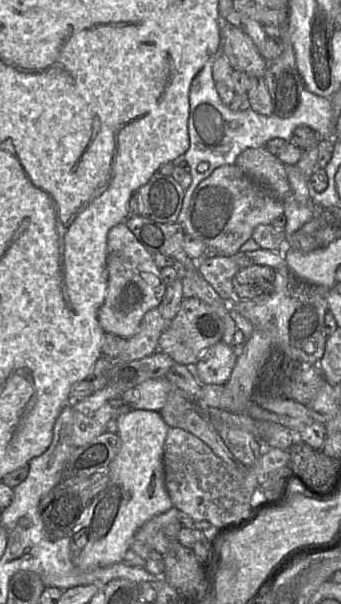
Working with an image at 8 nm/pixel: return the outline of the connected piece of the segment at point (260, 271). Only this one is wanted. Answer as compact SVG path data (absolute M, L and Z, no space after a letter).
M263 265L240 268L233 277L234 291L239 299L265 298L274 289L275 269Z

